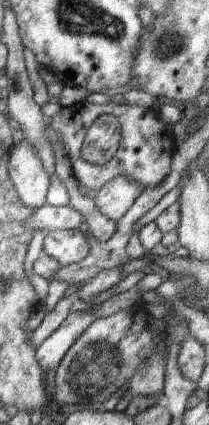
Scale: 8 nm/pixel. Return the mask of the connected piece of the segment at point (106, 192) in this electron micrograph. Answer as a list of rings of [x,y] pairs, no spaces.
[[[118,176],[100,188],[93,202],[102,216],[118,222],[130,211],[140,194],[140,188],[134,180]]]

